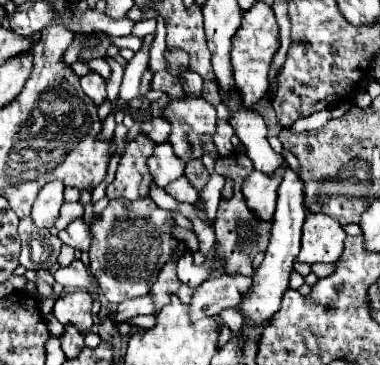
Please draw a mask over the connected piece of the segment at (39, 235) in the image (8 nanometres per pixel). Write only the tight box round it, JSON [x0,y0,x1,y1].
[19,218,63,270]

